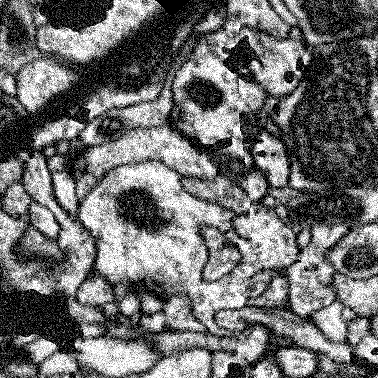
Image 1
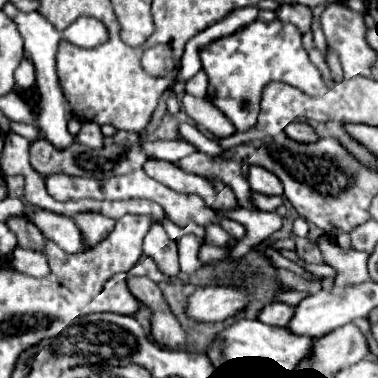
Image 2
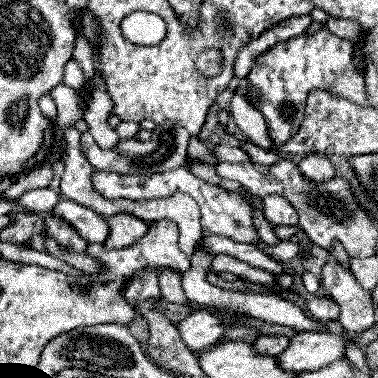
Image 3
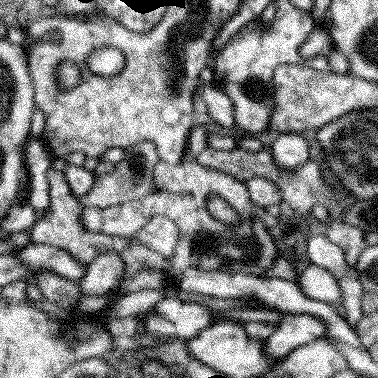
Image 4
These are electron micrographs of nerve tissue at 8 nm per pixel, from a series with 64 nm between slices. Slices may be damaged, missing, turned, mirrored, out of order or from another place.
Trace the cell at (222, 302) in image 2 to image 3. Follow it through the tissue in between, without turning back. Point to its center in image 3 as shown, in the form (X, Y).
(203, 329)

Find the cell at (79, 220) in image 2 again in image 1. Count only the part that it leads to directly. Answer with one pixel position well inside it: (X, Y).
(96, 291)

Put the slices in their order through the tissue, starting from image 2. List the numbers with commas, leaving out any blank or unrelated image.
2, 3, 4, 1

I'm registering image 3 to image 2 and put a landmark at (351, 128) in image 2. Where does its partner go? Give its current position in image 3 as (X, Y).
(369, 164)

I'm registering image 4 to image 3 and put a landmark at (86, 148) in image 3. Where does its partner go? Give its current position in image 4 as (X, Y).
(60, 187)

